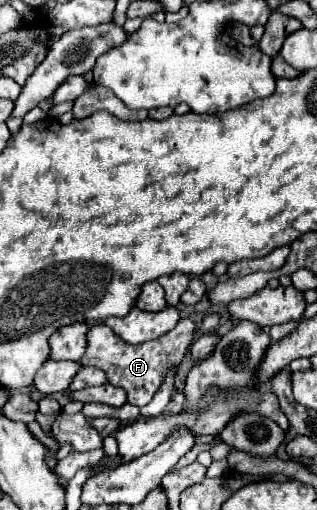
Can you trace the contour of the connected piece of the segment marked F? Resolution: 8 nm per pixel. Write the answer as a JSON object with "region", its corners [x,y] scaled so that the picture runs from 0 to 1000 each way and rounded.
{"region":[[[568,624],[549,647],[511,655],[492,667],[416,678],[416,675],[391,675],[334,635],[297,635],[278,643],[278,655],[271,655],[278,678],[252,710],[271,718],[309,718],[315,725],[328,725],[341,753],[391,761],[410,792],[461,796],[479,784],[479,776],[498,769],[517,745],[511,741],[517,729],[543,714],[574,710],[593,678],[606,675],[606,651],[612,651],[612,631],[599,624]]]}

